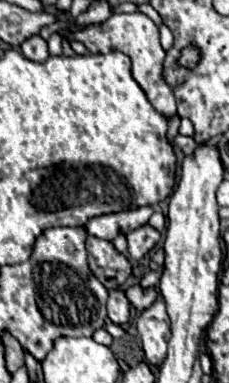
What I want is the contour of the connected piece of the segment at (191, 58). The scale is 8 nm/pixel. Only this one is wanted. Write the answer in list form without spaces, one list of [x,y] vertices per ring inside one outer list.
[[[186,45],[186,49],[182,49],[182,53],[178,55],[178,65],[184,69],[194,69],[194,65],[198,65],[200,59],[202,59],[202,53],[198,53],[198,47]]]

